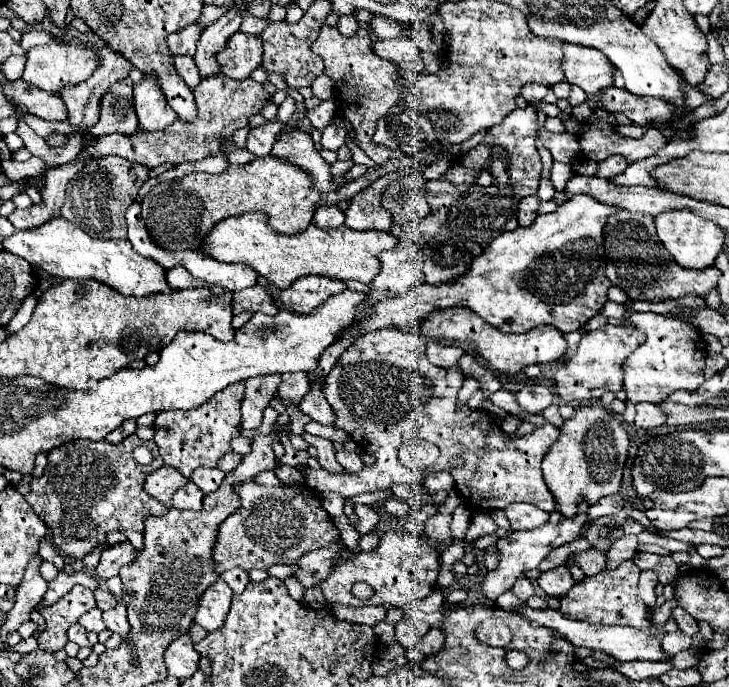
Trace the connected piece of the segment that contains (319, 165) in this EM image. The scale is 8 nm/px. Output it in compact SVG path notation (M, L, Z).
M297 128L281 132L271 150L271 156L303 168L319 192L335 192L341 188L341 184L331 180L331 164L319 156L309 132Z

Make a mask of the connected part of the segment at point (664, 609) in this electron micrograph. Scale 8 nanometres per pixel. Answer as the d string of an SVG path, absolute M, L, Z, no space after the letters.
M677 598L673 600L667 600L653 615L653 622L655 623L655 628L663 628L666 621L671 617L671 612L673 608L677 606Z

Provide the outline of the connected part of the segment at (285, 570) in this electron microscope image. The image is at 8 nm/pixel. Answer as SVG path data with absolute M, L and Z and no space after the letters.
M295 564L295 566L271 566L267 572L269 572L271 576L275 576L275 578L279 578L279 580L285 580L285 578L289 578L291 574L295 574L295 570L297 570L297 564Z

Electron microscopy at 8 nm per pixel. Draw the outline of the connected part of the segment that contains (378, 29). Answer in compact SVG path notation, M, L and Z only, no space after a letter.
M375 16L373 22L373 32L379 40L391 40L391 38L403 38L403 28L397 20L385 18L385 16Z

